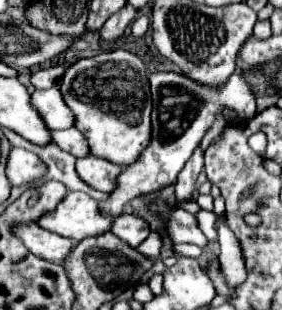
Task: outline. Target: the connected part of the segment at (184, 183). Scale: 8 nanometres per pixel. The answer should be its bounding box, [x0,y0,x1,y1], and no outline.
[175,146,203,200]

